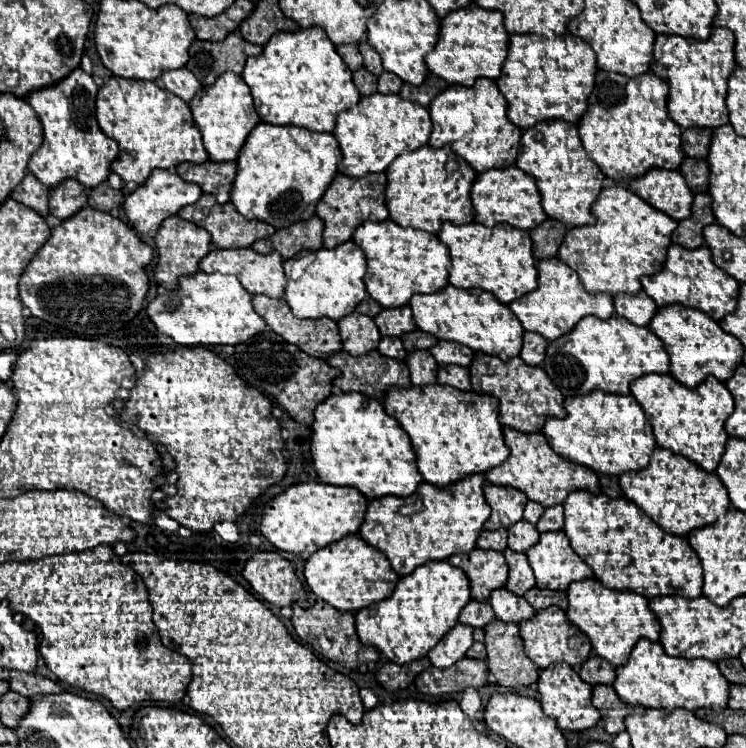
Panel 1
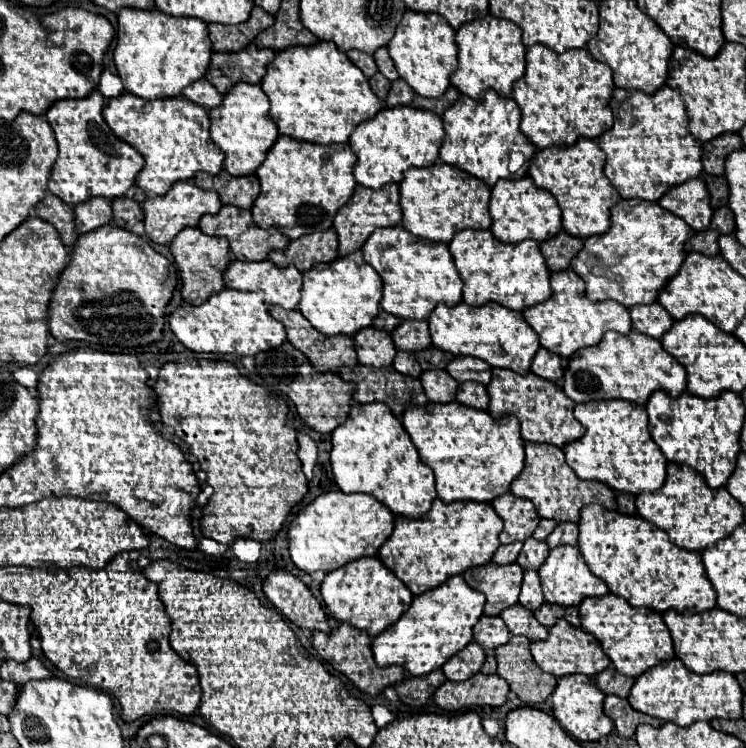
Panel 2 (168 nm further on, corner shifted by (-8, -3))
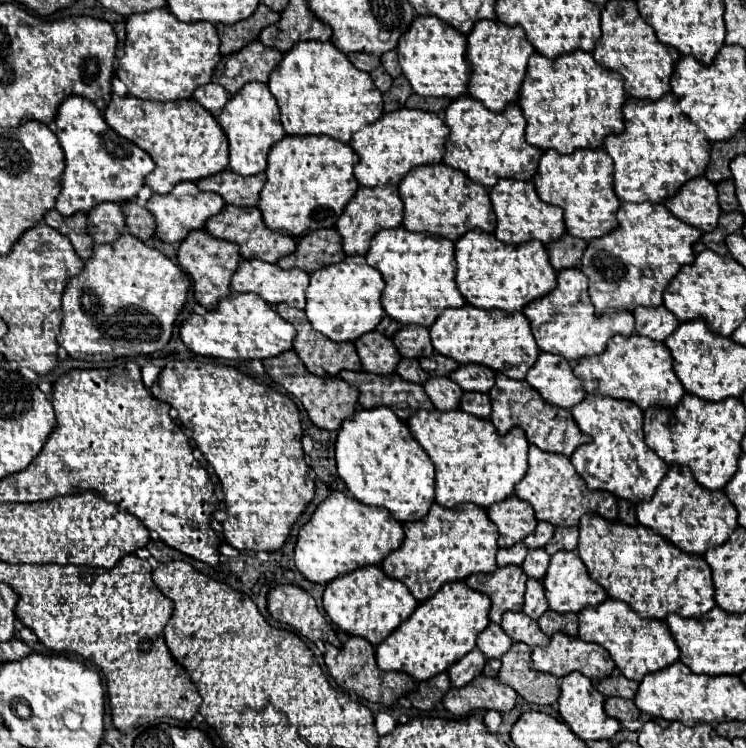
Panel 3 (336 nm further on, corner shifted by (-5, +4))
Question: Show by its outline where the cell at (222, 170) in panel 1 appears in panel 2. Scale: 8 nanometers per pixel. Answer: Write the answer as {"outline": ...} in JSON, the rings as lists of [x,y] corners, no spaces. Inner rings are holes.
{"outline":[[[225,169],[217,175],[197,173],[195,185],[201,189],[217,191],[223,205],[237,205],[239,209],[251,209],[259,195],[259,179],[257,175],[233,177]]]}

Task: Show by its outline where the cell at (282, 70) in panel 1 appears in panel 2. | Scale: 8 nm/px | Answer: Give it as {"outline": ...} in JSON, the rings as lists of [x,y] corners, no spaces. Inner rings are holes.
{"outline":[[[319,41],[311,47],[289,47],[279,51],[277,57],[269,63],[269,73],[261,81],[261,89],[271,101],[271,117],[277,123],[281,135],[319,145],[347,143],[359,123],[375,117],[385,107],[385,103],[371,91],[369,81],[361,69],[357,69],[357,65],[353,65],[349,57],[331,41]]]}

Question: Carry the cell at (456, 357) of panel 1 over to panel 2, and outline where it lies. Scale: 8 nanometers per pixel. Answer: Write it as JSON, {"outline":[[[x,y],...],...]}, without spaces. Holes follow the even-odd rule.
{"outline":[[[461,357],[461,361],[453,359],[447,371],[459,383],[475,381],[481,385],[489,385],[491,381],[491,367],[485,365],[485,361],[473,361],[473,357]]]}

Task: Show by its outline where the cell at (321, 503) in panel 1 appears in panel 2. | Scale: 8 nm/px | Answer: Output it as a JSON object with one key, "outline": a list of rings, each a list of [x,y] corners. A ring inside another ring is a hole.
{"outline":[[[329,491],[309,503],[289,527],[289,551],[293,563],[305,573],[331,573],[359,557],[375,557],[379,547],[393,533],[395,515],[371,495],[347,495]]]}

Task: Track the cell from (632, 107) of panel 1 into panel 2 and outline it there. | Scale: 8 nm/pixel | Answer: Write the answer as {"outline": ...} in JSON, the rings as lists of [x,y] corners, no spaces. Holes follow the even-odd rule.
{"outline":[[[667,85],[655,95],[635,89],[615,89],[611,99],[615,125],[597,139],[607,155],[605,175],[621,199],[659,201],[671,187],[677,187],[703,173],[701,143],[691,135],[687,111],[677,93]]]}

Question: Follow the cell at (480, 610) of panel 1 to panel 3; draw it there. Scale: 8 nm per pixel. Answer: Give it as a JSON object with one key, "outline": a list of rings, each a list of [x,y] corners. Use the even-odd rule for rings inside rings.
{"outline":[[[490,622],[490,626],[486,626],[482,634],[478,634],[476,646],[486,654],[486,658],[502,658],[502,654],[512,646],[512,640],[500,624]]]}

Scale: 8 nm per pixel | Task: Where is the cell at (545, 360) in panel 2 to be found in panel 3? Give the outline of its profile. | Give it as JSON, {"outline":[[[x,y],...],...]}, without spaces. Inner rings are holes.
{"outline":[[[540,352],[526,374],[526,382],[536,388],[546,402],[560,408],[572,408],[586,398],[580,380],[572,374],[570,362],[556,354]]]}

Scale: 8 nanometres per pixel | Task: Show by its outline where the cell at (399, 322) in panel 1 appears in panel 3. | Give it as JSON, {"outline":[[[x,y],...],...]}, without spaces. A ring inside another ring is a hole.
{"outline":[[[404,326],[394,334],[392,340],[404,358],[420,358],[434,352],[428,330],[422,326]]]}

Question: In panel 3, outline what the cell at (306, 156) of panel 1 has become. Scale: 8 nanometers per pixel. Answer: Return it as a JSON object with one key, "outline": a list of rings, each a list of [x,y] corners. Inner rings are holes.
{"outline":[[[284,136],[278,140],[266,166],[266,184],[260,192],[258,210],[274,232],[300,238],[320,228],[334,228],[344,206],[354,196],[358,182],[352,174],[358,156],[348,144],[326,136]]]}

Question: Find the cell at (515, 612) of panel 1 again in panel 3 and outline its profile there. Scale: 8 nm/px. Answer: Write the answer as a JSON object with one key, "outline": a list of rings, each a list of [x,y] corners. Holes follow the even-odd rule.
{"outline":[[[508,610],[502,616],[502,624],[504,632],[514,640],[514,642],[524,642],[528,646],[546,646],[550,638],[546,638],[546,634],[542,634],[538,622],[534,622],[530,616],[526,616],[524,612],[512,612]]]}

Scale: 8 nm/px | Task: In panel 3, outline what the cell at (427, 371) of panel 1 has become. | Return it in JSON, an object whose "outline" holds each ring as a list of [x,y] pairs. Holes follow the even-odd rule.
{"outline":[[[430,376],[426,380],[424,390],[426,390],[426,394],[432,400],[432,404],[438,410],[454,410],[454,408],[458,408],[458,402],[460,402],[460,396],[462,396],[462,388],[454,380]]]}

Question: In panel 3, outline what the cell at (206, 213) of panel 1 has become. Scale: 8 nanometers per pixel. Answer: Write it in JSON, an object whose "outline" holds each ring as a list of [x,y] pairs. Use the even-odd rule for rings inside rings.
{"outline":[[[226,206],[226,210],[222,210],[222,214],[216,214],[214,218],[210,218],[210,222],[206,222],[206,230],[212,236],[220,238],[220,240],[228,240],[228,242],[238,244],[242,258],[256,258],[256,260],[264,260],[264,262],[276,264],[278,258],[288,256],[288,254],[292,254],[296,250],[296,240],[292,240],[286,234],[278,234],[278,232],[266,228],[258,208]]]}

